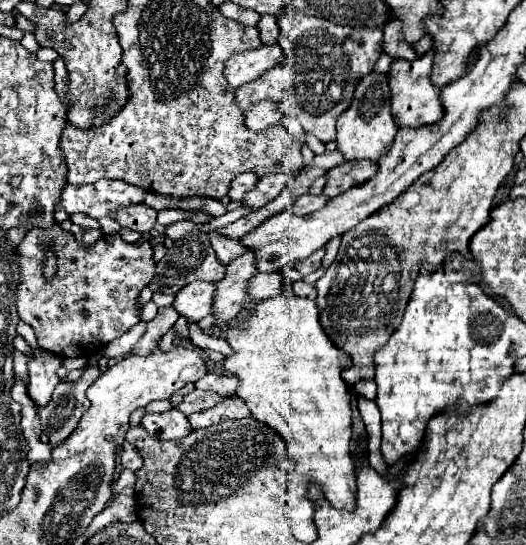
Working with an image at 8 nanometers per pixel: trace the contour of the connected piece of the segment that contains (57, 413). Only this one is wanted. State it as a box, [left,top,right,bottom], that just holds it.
[41,353,99,447]

